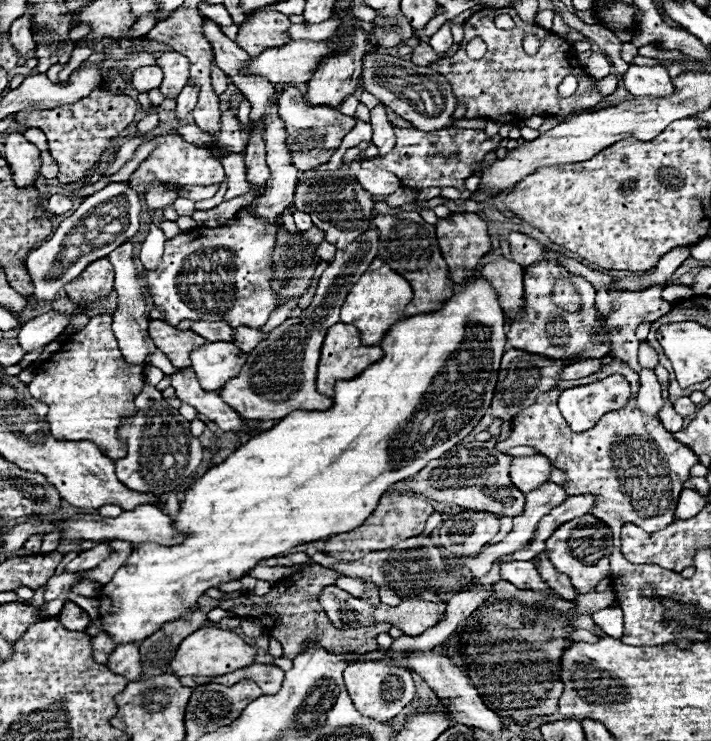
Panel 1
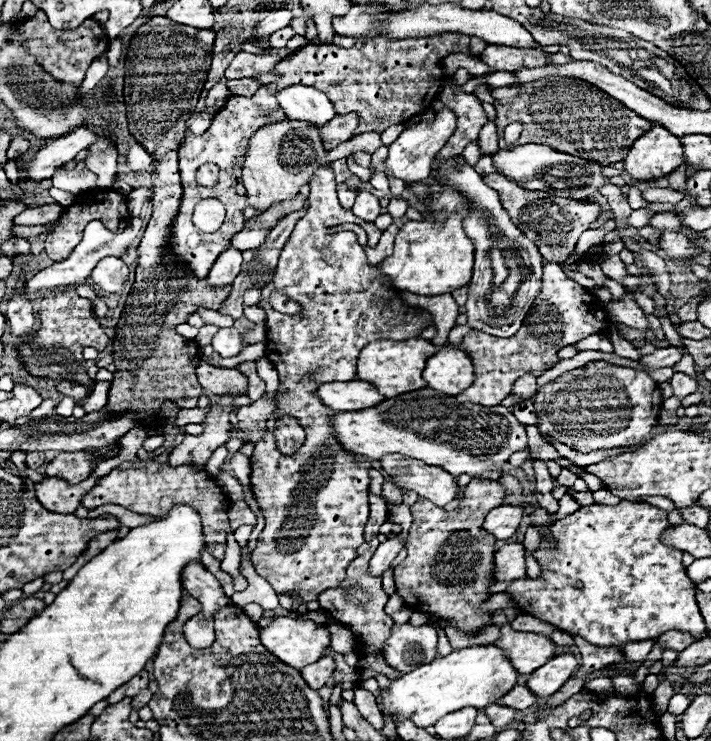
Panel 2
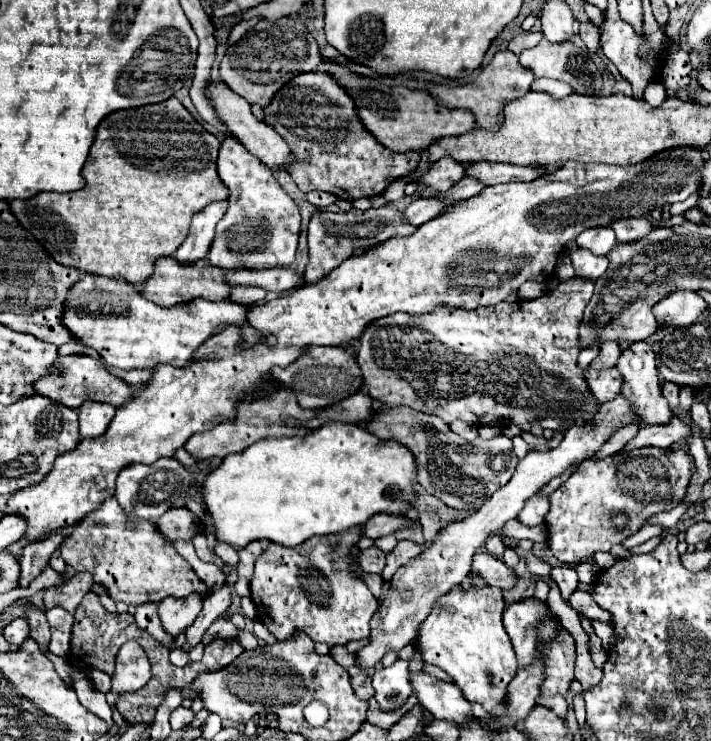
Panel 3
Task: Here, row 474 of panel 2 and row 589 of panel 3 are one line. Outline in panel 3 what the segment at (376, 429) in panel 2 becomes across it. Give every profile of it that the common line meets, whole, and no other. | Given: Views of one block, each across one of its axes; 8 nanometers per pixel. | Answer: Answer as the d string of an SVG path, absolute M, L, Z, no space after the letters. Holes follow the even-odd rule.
M486 586L462 592L460 588L456 588L450 590L450 594L444 594L440 602L436 602L436 608L432 608L430 616L422 622L418 630L424 662L442 668L462 690L464 698L468 702L482 704L490 716L506 714L506 686L516 672L514 650L508 642L504 624L500 622L502 614L502 590Z

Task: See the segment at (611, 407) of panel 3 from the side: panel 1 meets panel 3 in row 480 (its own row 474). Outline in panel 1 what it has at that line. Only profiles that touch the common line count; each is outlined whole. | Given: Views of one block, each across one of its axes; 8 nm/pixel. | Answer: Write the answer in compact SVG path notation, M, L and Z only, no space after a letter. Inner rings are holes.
M542 454L518 456L518 458L512 458L512 464L510 464L510 480L518 490L528 494L530 490L540 488L540 484L550 480L552 468L554 464Z

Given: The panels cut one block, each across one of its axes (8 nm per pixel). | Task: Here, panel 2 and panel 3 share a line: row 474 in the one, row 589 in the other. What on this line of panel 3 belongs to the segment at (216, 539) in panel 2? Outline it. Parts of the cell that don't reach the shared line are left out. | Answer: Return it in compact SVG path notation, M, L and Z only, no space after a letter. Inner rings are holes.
M108 498L104 506L74 526L60 548L66 564L76 572L90 572L94 582L104 586L114 602L138 606L146 602L162 602L166 596L206 596L208 590L192 566L156 530L156 526L150 522L140 522L140 518L128 518L128 514L120 510L116 498Z

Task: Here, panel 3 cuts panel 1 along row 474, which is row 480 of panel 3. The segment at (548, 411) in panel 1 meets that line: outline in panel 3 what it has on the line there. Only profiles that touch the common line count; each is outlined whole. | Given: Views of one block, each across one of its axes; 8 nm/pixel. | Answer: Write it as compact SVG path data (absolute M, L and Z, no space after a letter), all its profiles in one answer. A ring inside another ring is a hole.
M640 448L640 450L632 450L632 452L618 452L600 462L594 458L588 458L556 492L550 494L550 512L546 516L546 526L548 526L548 534L550 534L548 548L564 564L576 564L576 562L590 558L598 550L610 550L614 544L620 544L624 538L638 532L640 526L652 514L676 508L688 488L690 478L692 478L692 458L684 450ZM616 512L628 516L626 528L612 530L610 516Z

